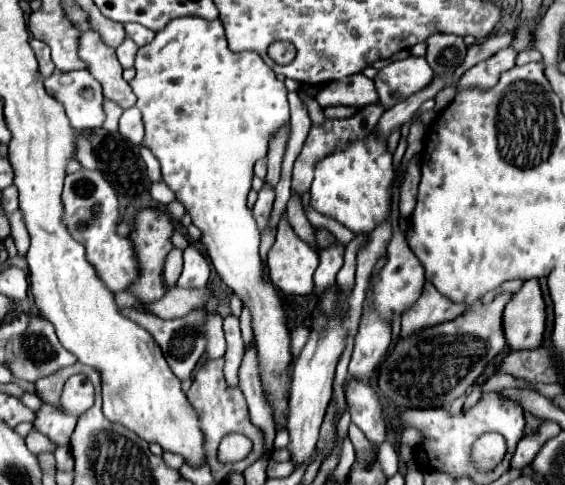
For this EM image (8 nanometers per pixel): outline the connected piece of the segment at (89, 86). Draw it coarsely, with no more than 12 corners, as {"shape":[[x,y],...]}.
{"shape":[[86,69],[44,87],[76,131],[102,127],[104,95]]}

